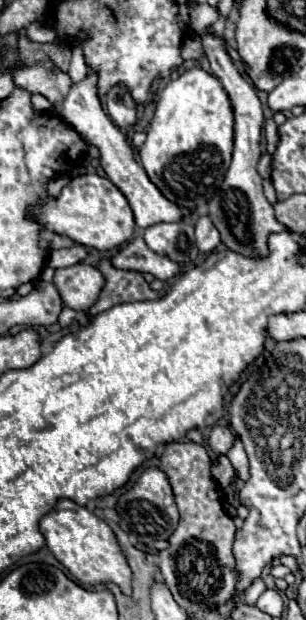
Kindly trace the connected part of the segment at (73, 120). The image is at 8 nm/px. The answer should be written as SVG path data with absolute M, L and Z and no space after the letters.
M89 72L81 82L71 84L69 94L61 100L59 108L61 108L63 118L79 134L83 134L91 144L95 144L99 148L99 152L101 152L101 166L107 172L109 180L127 196L127 200L129 200L129 204L133 208L133 214L135 214L135 222L137 222L139 228L145 230L145 228L149 228L153 224L159 224L159 222L179 222L179 220L183 220L185 212L177 204L169 202L157 190L157 186L153 186L153 182L145 174L143 166L137 164L137 160L133 156L133 148L129 146L125 134L121 134L119 128L105 114L105 110L101 106L101 100L99 100L99 94L97 94L97 74L95 72Z

